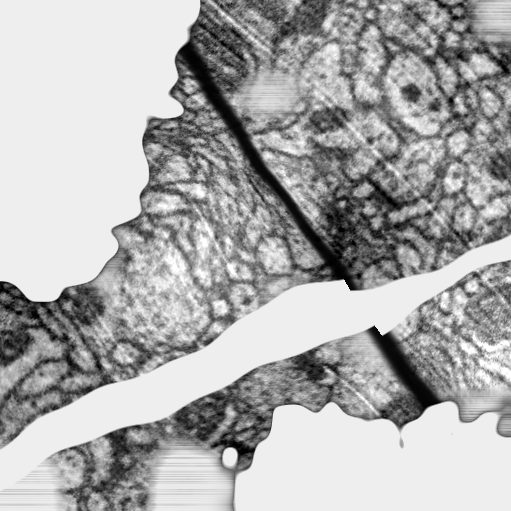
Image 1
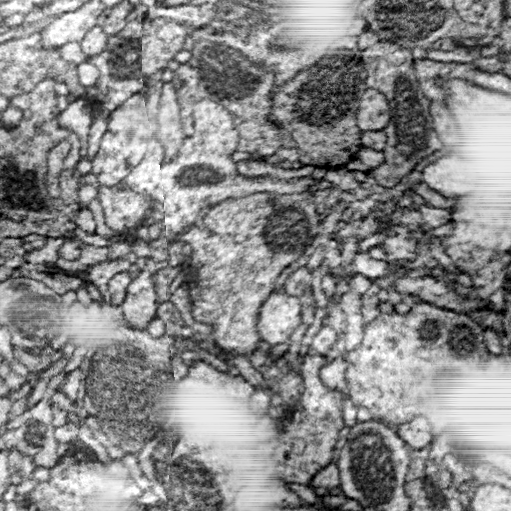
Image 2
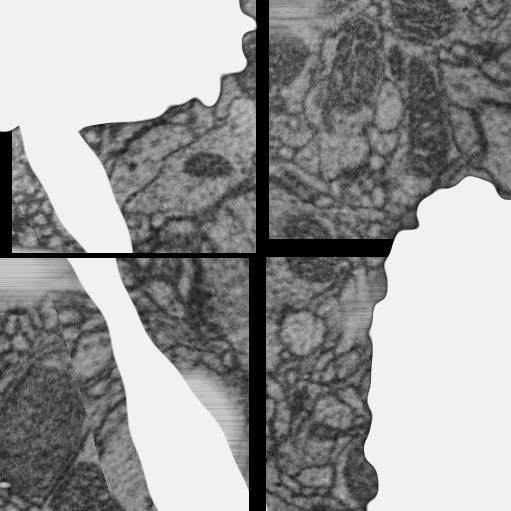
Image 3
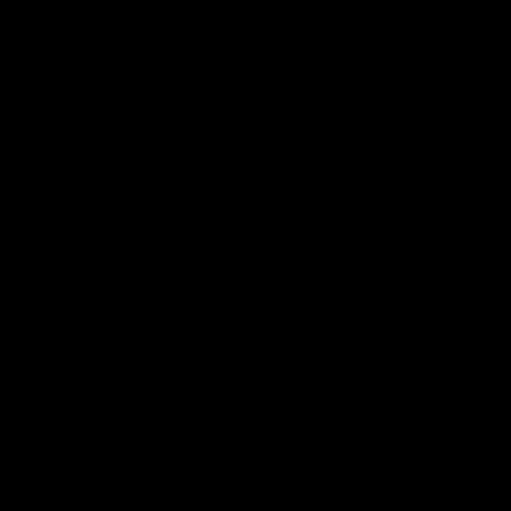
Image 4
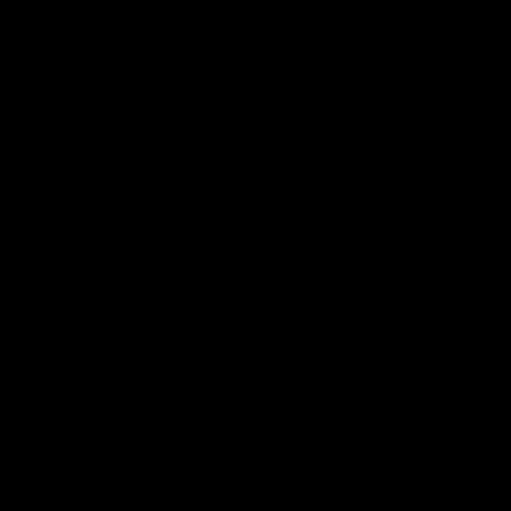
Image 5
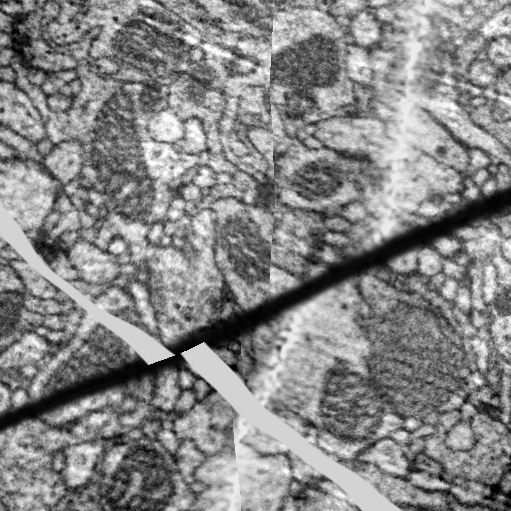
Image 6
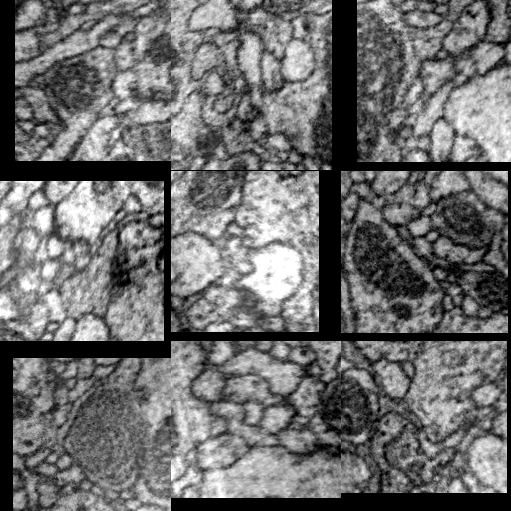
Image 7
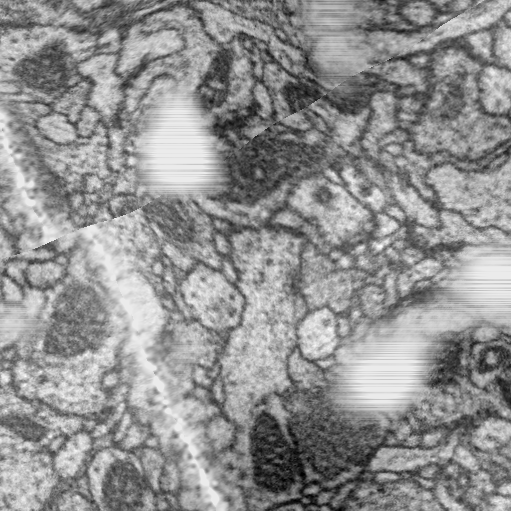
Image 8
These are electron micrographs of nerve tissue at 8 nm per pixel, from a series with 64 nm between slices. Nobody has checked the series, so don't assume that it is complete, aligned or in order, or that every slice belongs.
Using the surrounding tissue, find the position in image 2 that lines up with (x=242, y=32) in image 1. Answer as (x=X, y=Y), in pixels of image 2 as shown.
(x=297, y=74)

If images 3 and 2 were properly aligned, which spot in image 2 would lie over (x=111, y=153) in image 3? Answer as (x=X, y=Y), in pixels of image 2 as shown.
(x=97, y=132)

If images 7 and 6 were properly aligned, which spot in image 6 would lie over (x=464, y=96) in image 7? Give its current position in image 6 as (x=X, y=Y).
(x=29, y=190)

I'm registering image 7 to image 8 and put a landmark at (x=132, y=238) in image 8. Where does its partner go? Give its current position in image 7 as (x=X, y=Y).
(x=268, y=204)

